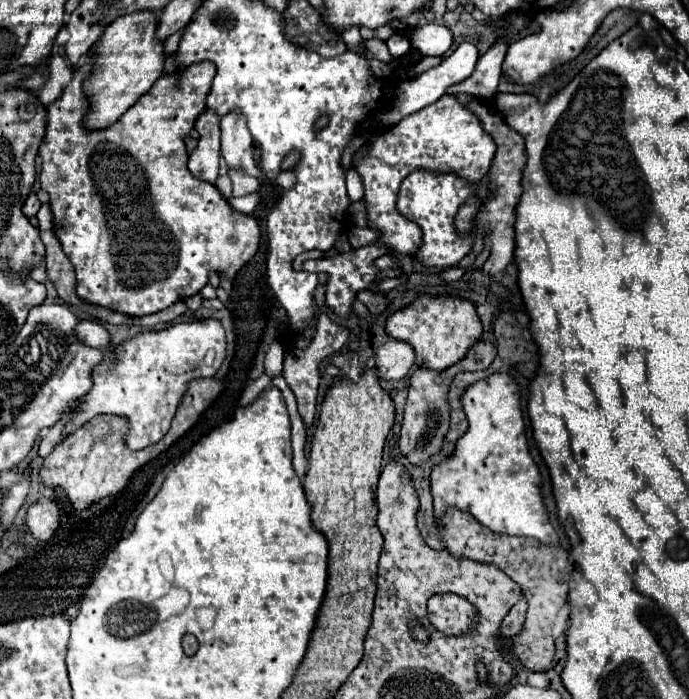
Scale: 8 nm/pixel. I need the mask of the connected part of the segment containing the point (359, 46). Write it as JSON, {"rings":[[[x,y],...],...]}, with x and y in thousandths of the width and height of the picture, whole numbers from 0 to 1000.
{"rings":[[[517,37],[502,40],[502,43],[496,46],[496,54],[499,54],[499,60],[505,63],[505,69],[508,69],[508,72],[522,74],[522,77],[531,72],[531,69],[528,69],[528,63],[525,63],[525,52],[522,52],[522,46],[520,46],[520,40],[517,40]]]}

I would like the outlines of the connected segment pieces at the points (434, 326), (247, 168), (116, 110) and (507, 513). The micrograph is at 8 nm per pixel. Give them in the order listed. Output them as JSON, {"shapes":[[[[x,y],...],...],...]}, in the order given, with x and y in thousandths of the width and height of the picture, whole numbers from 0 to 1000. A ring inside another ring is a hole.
{"shapes":[[[[610,421],[595,438],[572,446],[560,461],[560,475],[575,486],[601,492],[604,521],[624,529],[644,529],[668,518],[682,495],[697,484],[700,464],[685,432],[662,423]]],[[[348,157],[331,160],[319,172],[322,186],[322,223],[334,243],[351,243],[360,252],[377,255],[366,226],[366,195],[357,180],[357,166]]],[[[221,14],[180,20],[168,26],[136,63],[136,100],[134,109],[122,117],[125,137],[134,149],[134,160],[125,169],[125,180],[131,186],[154,183],[168,175],[177,160],[183,160],[206,134],[212,134],[224,123],[229,109],[235,109],[241,77],[238,57],[226,54],[229,26],[232,20]]],[[[717,532],[711,541],[679,552],[668,575],[679,598],[679,615],[662,629],[656,652],[627,670],[630,741],[639,744],[650,727],[665,727],[682,732],[714,761],[766,767],[787,778],[813,781],[787,715],[787,675],[769,652],[752,546],[734,532]],[[743,652],[752,652],[752,661]]]]}

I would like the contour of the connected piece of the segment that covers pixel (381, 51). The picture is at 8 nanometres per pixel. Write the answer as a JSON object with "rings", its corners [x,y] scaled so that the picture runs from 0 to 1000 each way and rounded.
{"rings":[[[537,54],[537,57],[528,57],[531,69],[549,83],[549,86],[569,86],[563,80],[563,69],[560,69],[560,60],[557,57],[549,57],[549,54]]]}

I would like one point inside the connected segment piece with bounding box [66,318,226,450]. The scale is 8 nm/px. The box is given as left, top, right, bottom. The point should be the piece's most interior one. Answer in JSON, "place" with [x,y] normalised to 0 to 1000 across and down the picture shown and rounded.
{"place":[224,526]}

